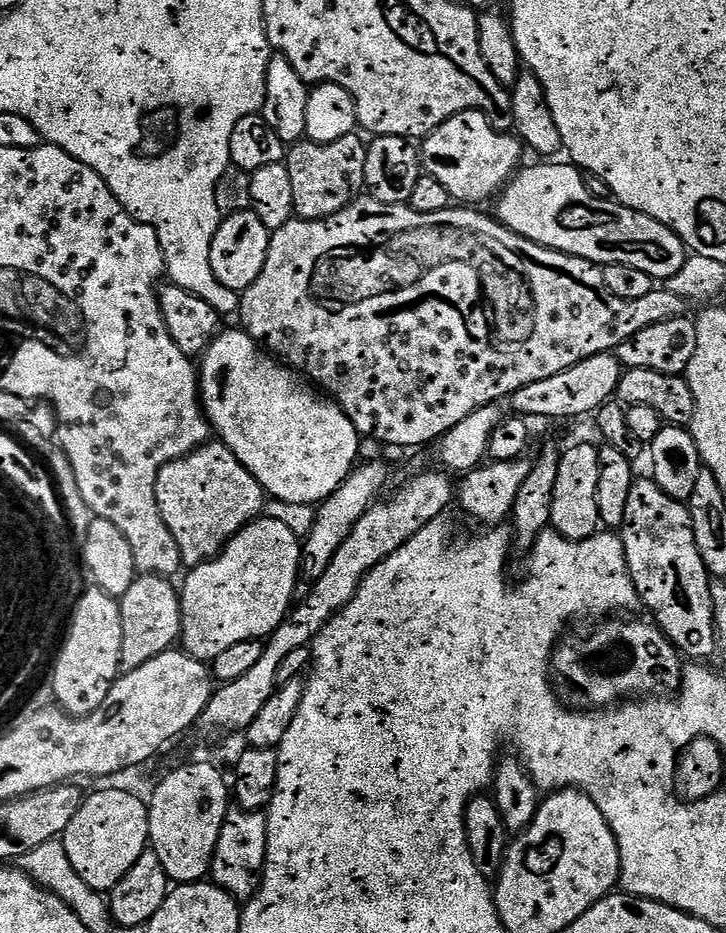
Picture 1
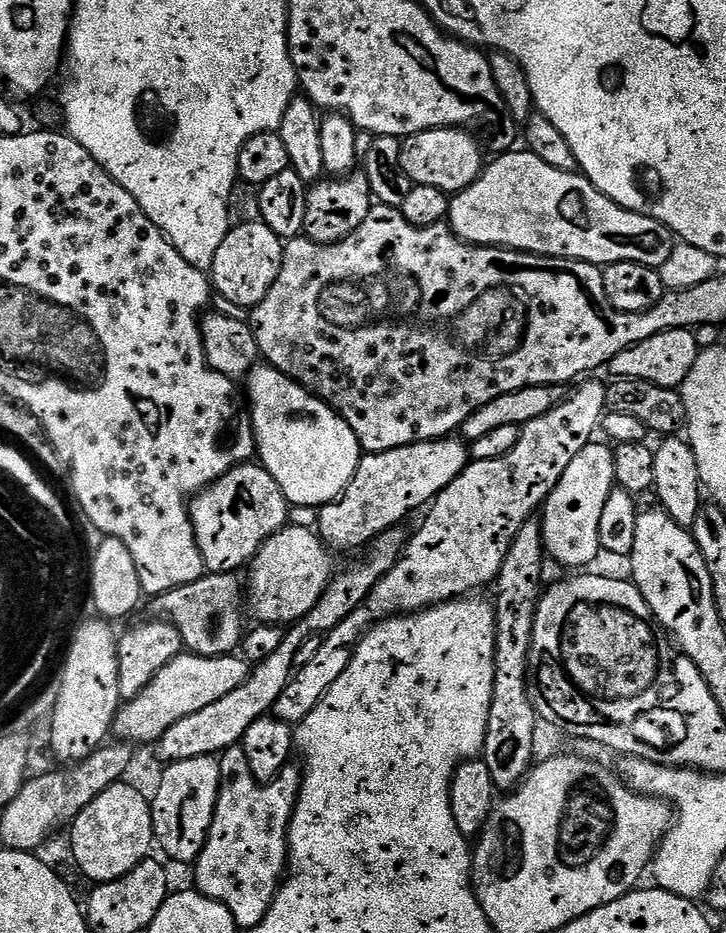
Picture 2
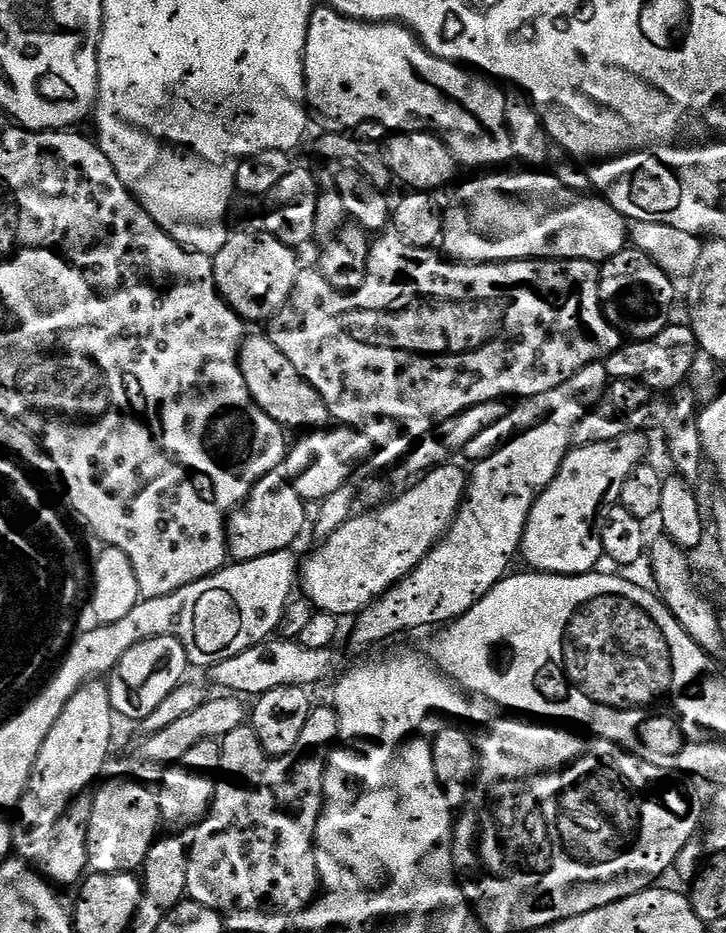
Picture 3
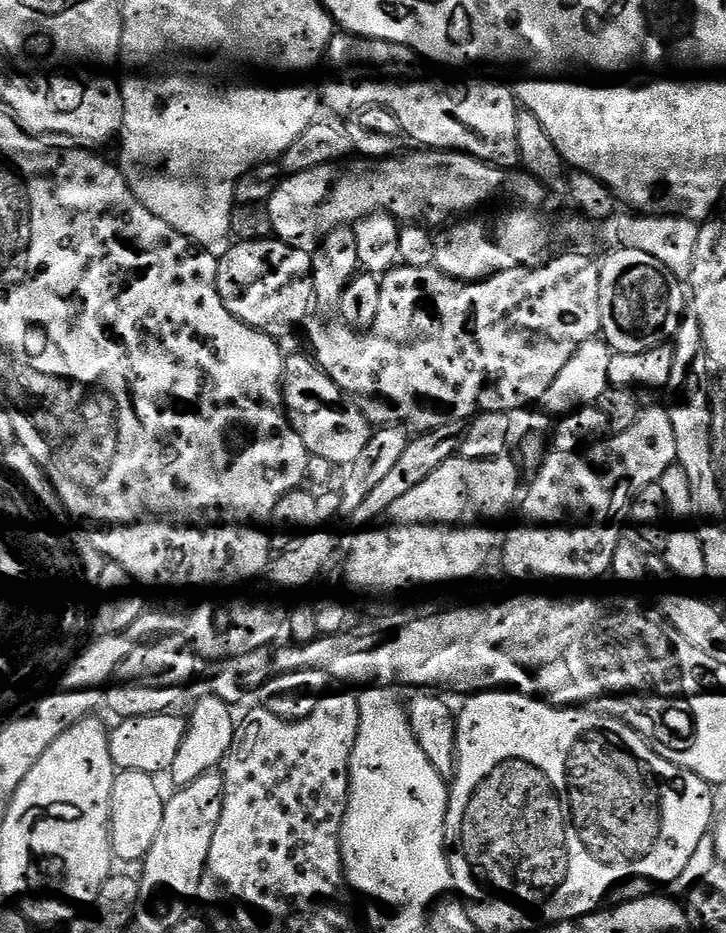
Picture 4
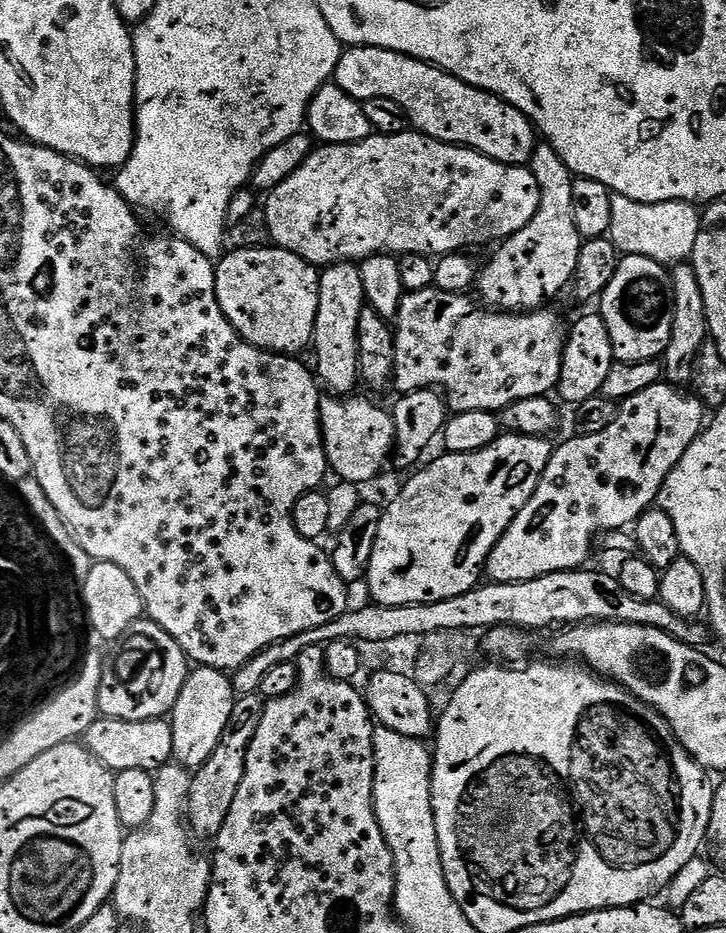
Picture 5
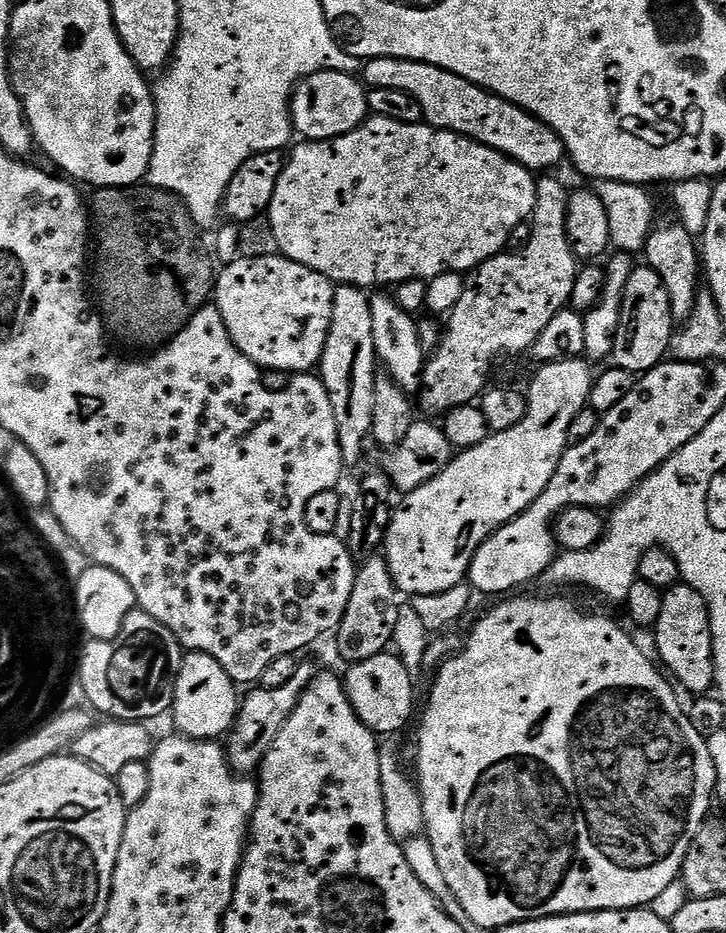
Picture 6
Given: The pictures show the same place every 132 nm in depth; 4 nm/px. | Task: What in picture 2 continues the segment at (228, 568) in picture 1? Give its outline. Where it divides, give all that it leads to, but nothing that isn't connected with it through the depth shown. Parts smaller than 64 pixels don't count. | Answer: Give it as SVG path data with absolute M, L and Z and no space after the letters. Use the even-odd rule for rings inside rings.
M286 526L280 532L276 532L261 546L260 552L251 562L252 573L249 574L248 580L246 576L246 604L250 612L252 607L252 612L261 625L291 626L296 621L303 620L306 614L310 614L310 610L314 610L318 598L322 598L333 578L332 558L333 553L313 529Z

